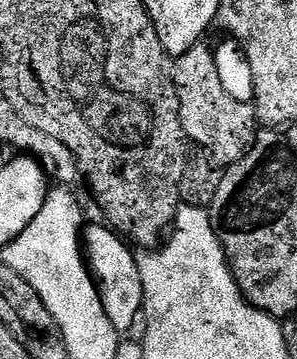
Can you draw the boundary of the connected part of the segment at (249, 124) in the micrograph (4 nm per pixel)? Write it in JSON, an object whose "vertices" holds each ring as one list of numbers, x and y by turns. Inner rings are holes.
{"vertices":[[202,43,191,47,182,57,176,58,173,62,173,82,177,88,177,98,179,99,179,115,181,116,181,126,186,138,194,146,206,149,208,156,214,165,218,167,228,167,234,165,239,159,243,159,245,152,253,146,259,132,259,122,257,120,257,110,248,100,240,101,231,90,225,86,225,81,221,78,221,69,217,66,217,61,213,58,213,53]]}

